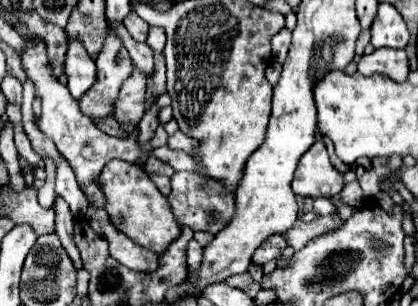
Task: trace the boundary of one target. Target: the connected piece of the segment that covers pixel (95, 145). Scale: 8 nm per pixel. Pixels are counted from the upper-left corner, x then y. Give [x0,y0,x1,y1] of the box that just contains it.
[20,37,142,209]

